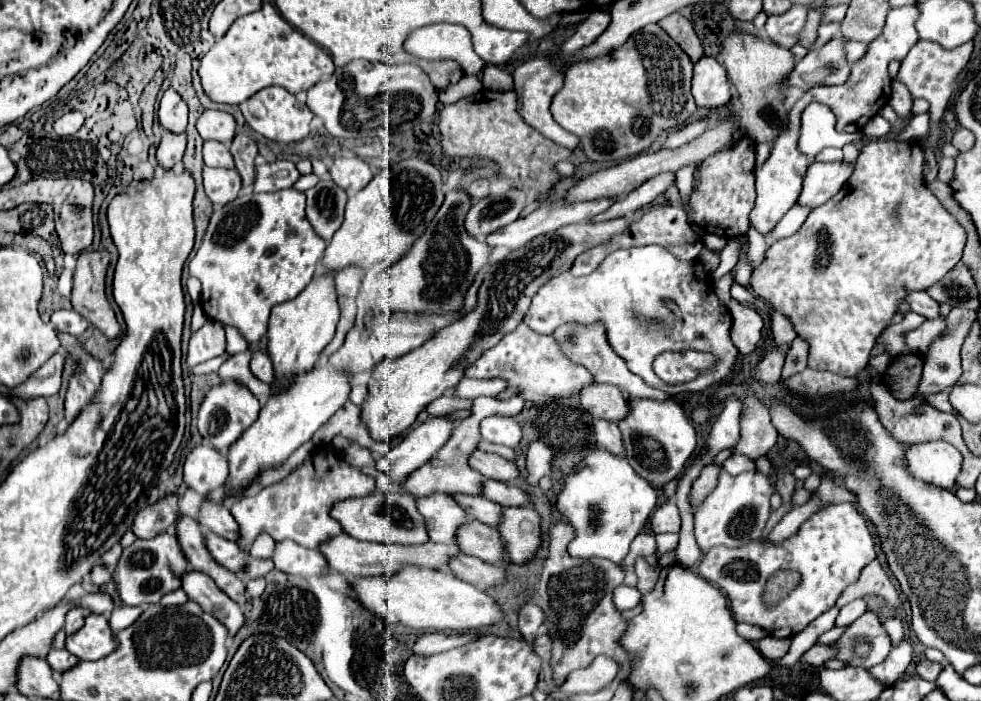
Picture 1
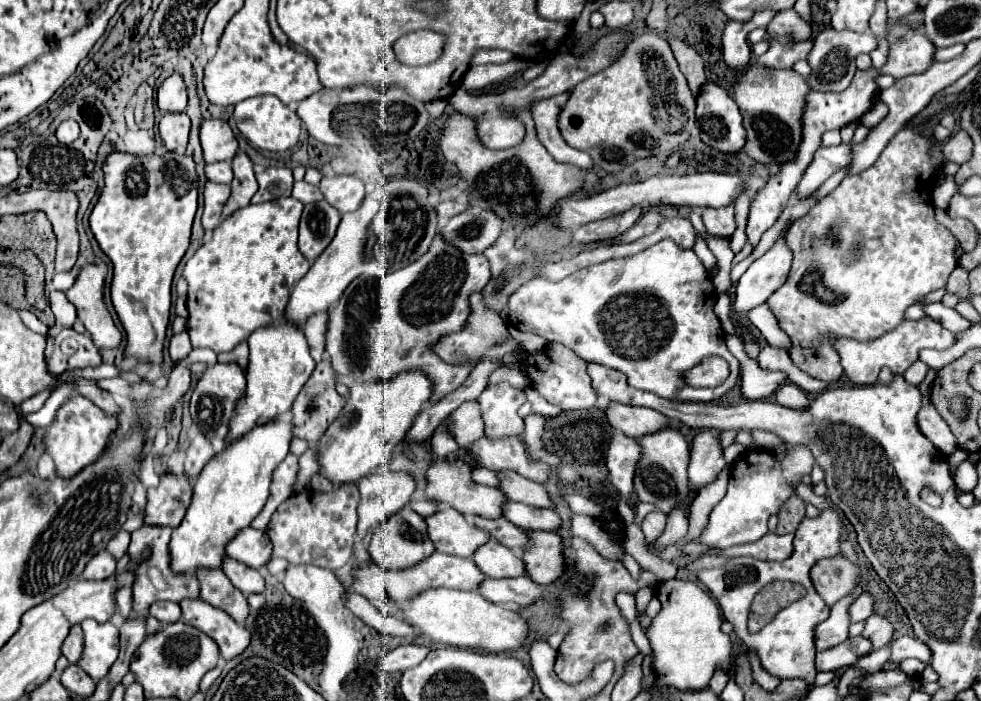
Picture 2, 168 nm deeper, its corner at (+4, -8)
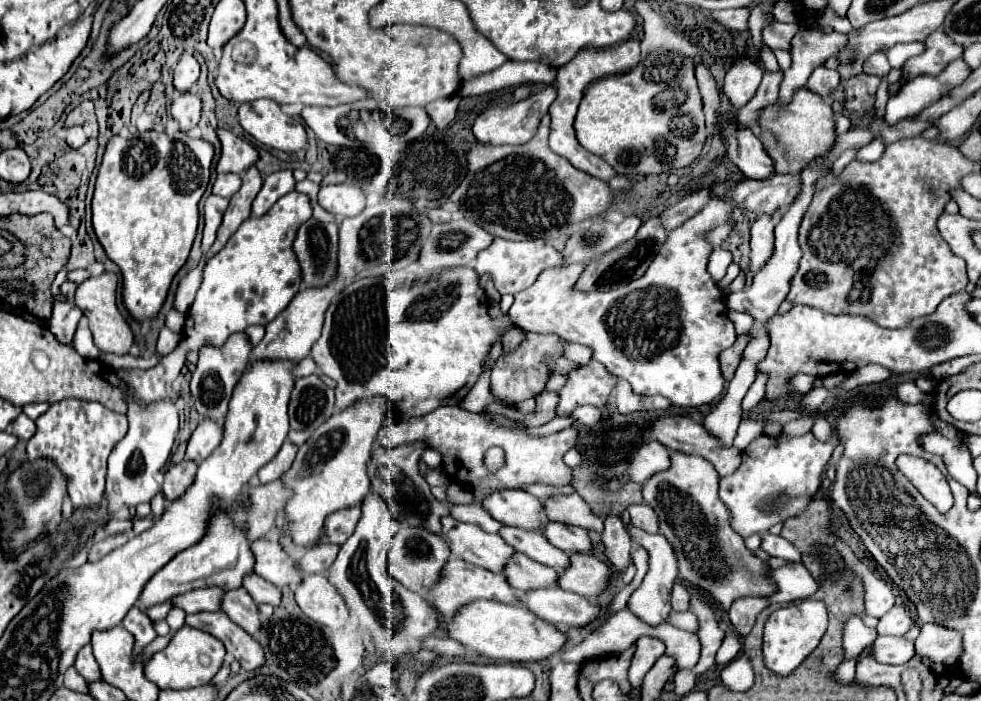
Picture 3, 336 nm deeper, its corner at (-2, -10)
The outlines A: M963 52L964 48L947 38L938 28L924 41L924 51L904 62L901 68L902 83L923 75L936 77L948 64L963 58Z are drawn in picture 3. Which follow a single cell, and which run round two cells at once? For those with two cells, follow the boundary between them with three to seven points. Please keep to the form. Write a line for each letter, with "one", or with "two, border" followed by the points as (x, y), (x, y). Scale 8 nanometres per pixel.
A: one

